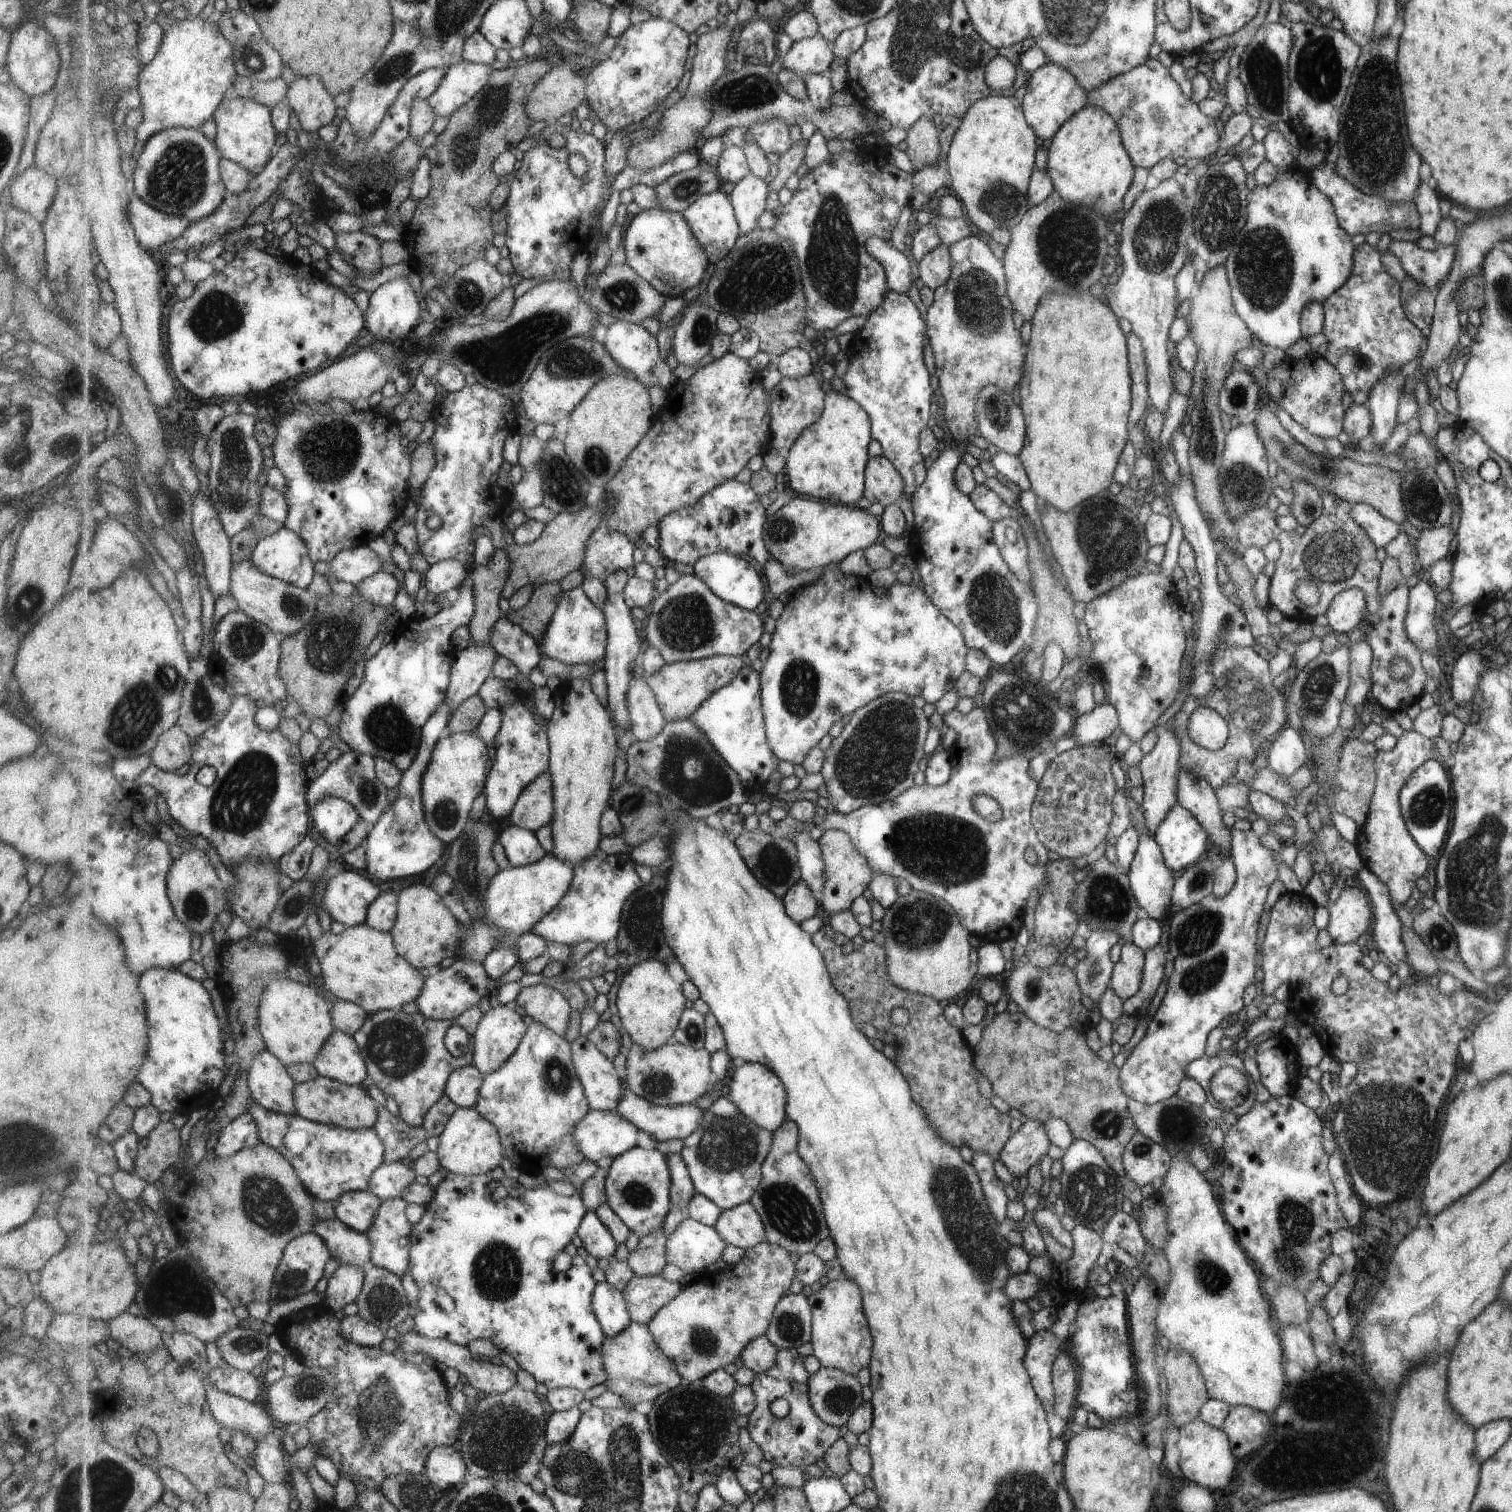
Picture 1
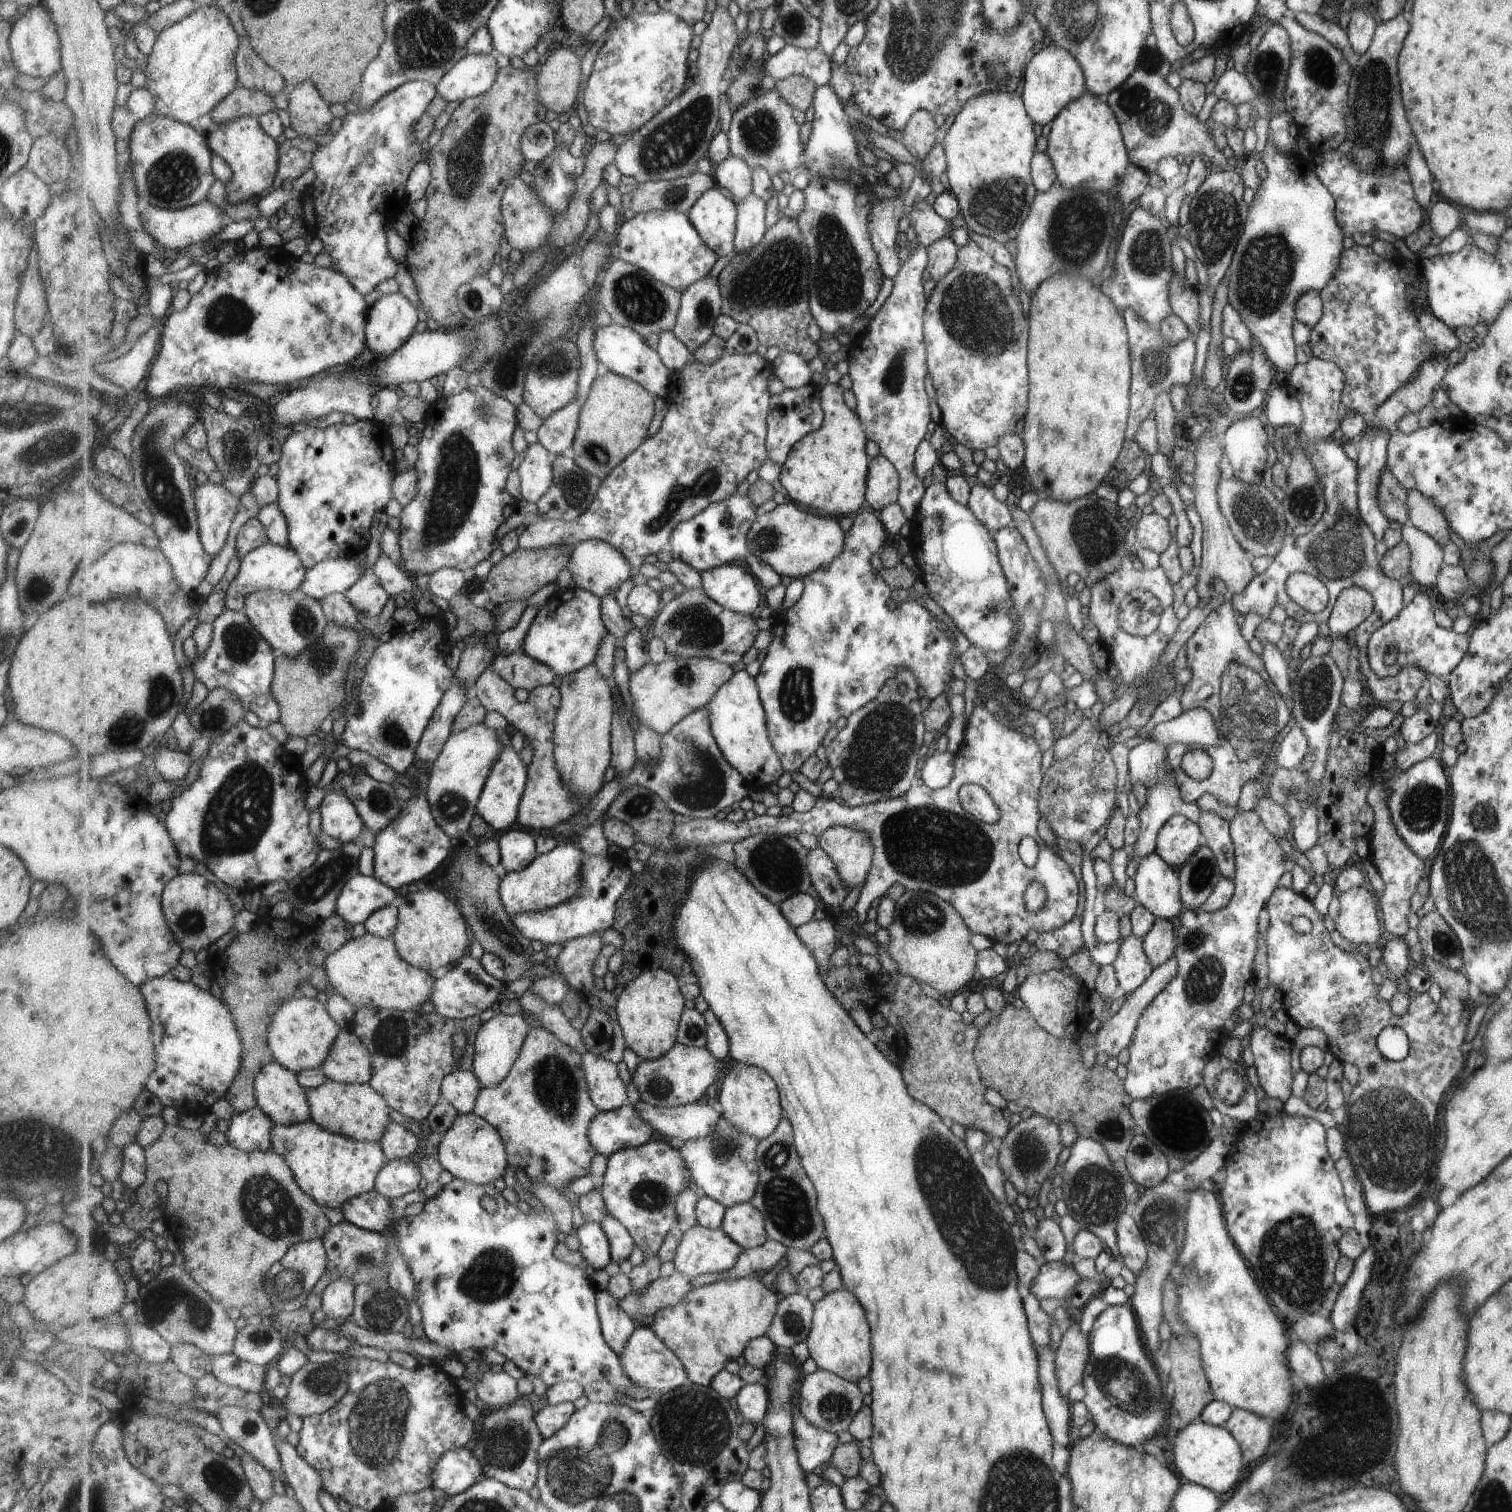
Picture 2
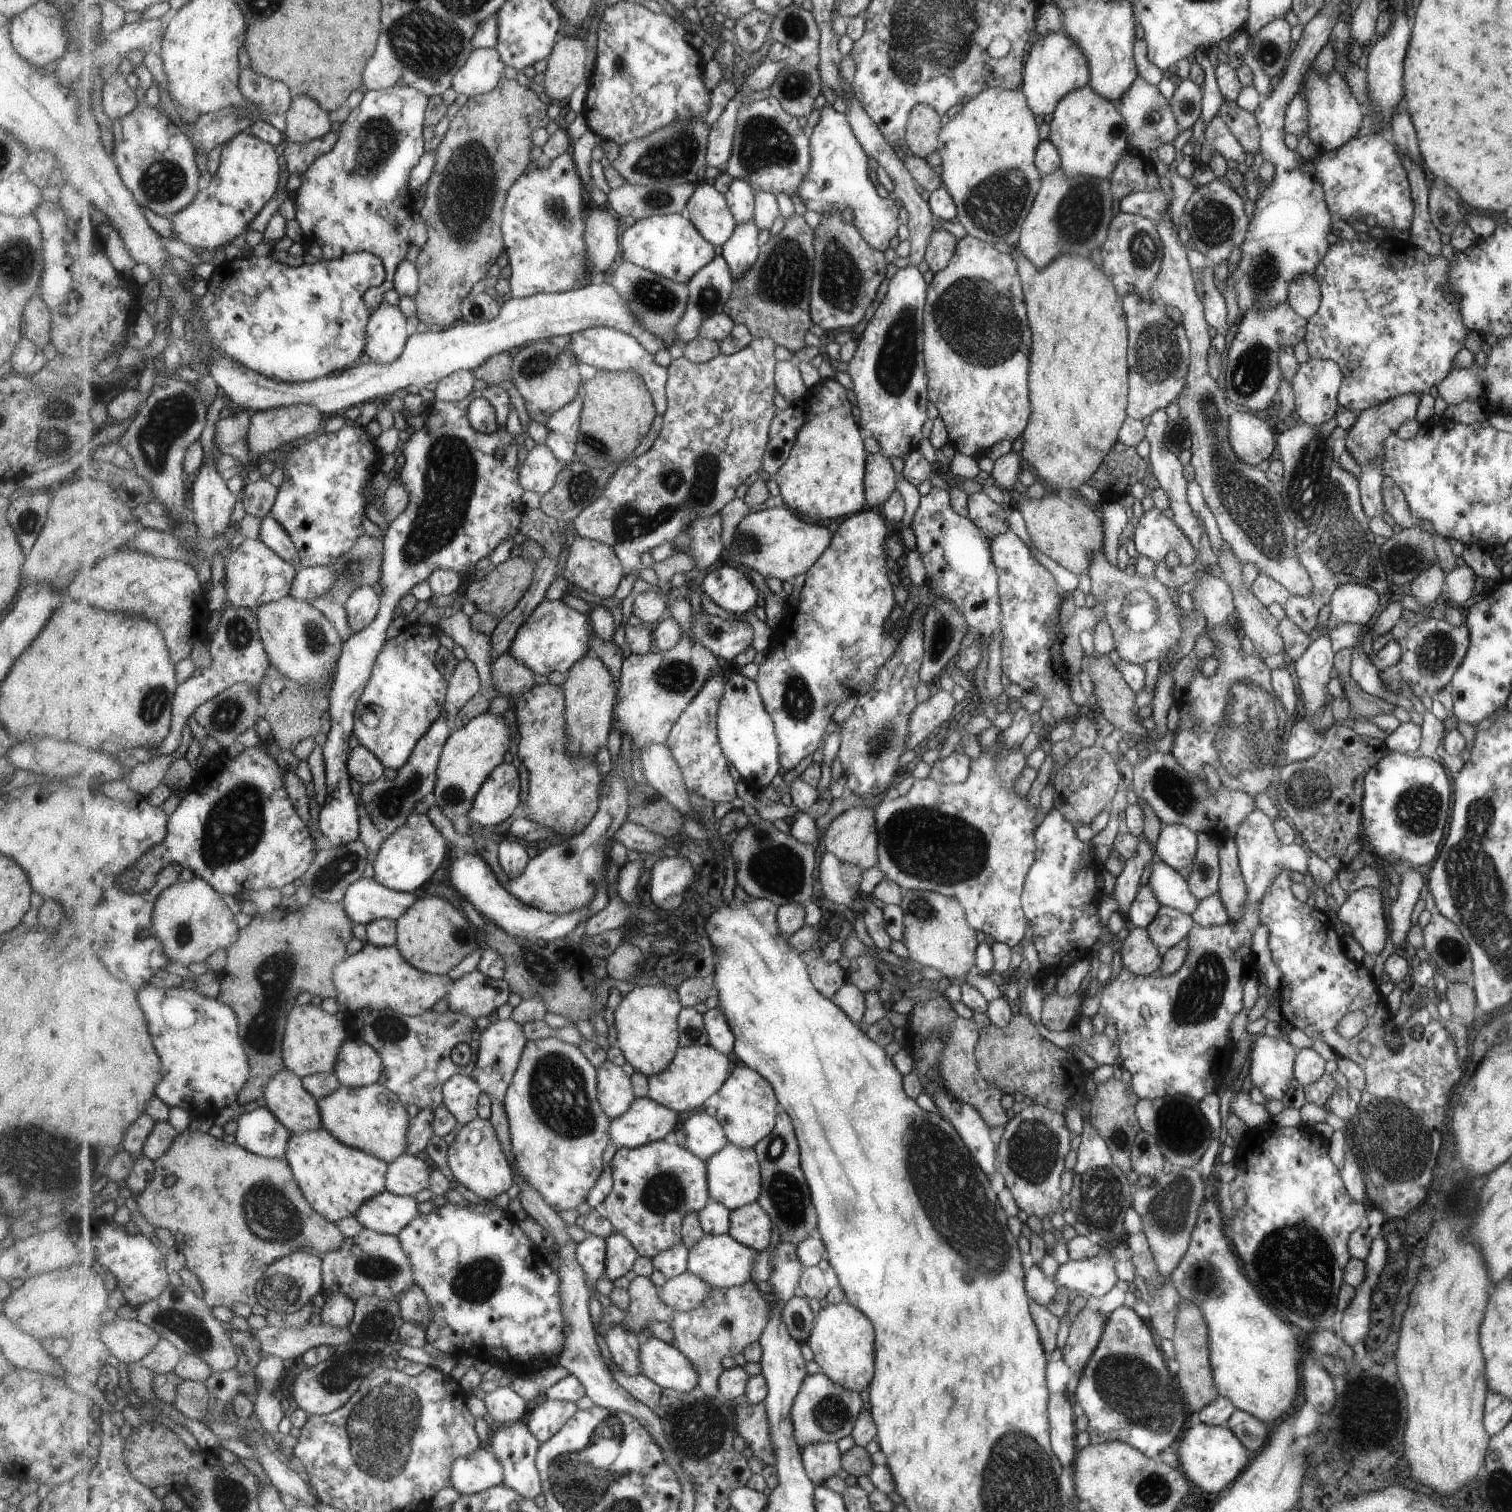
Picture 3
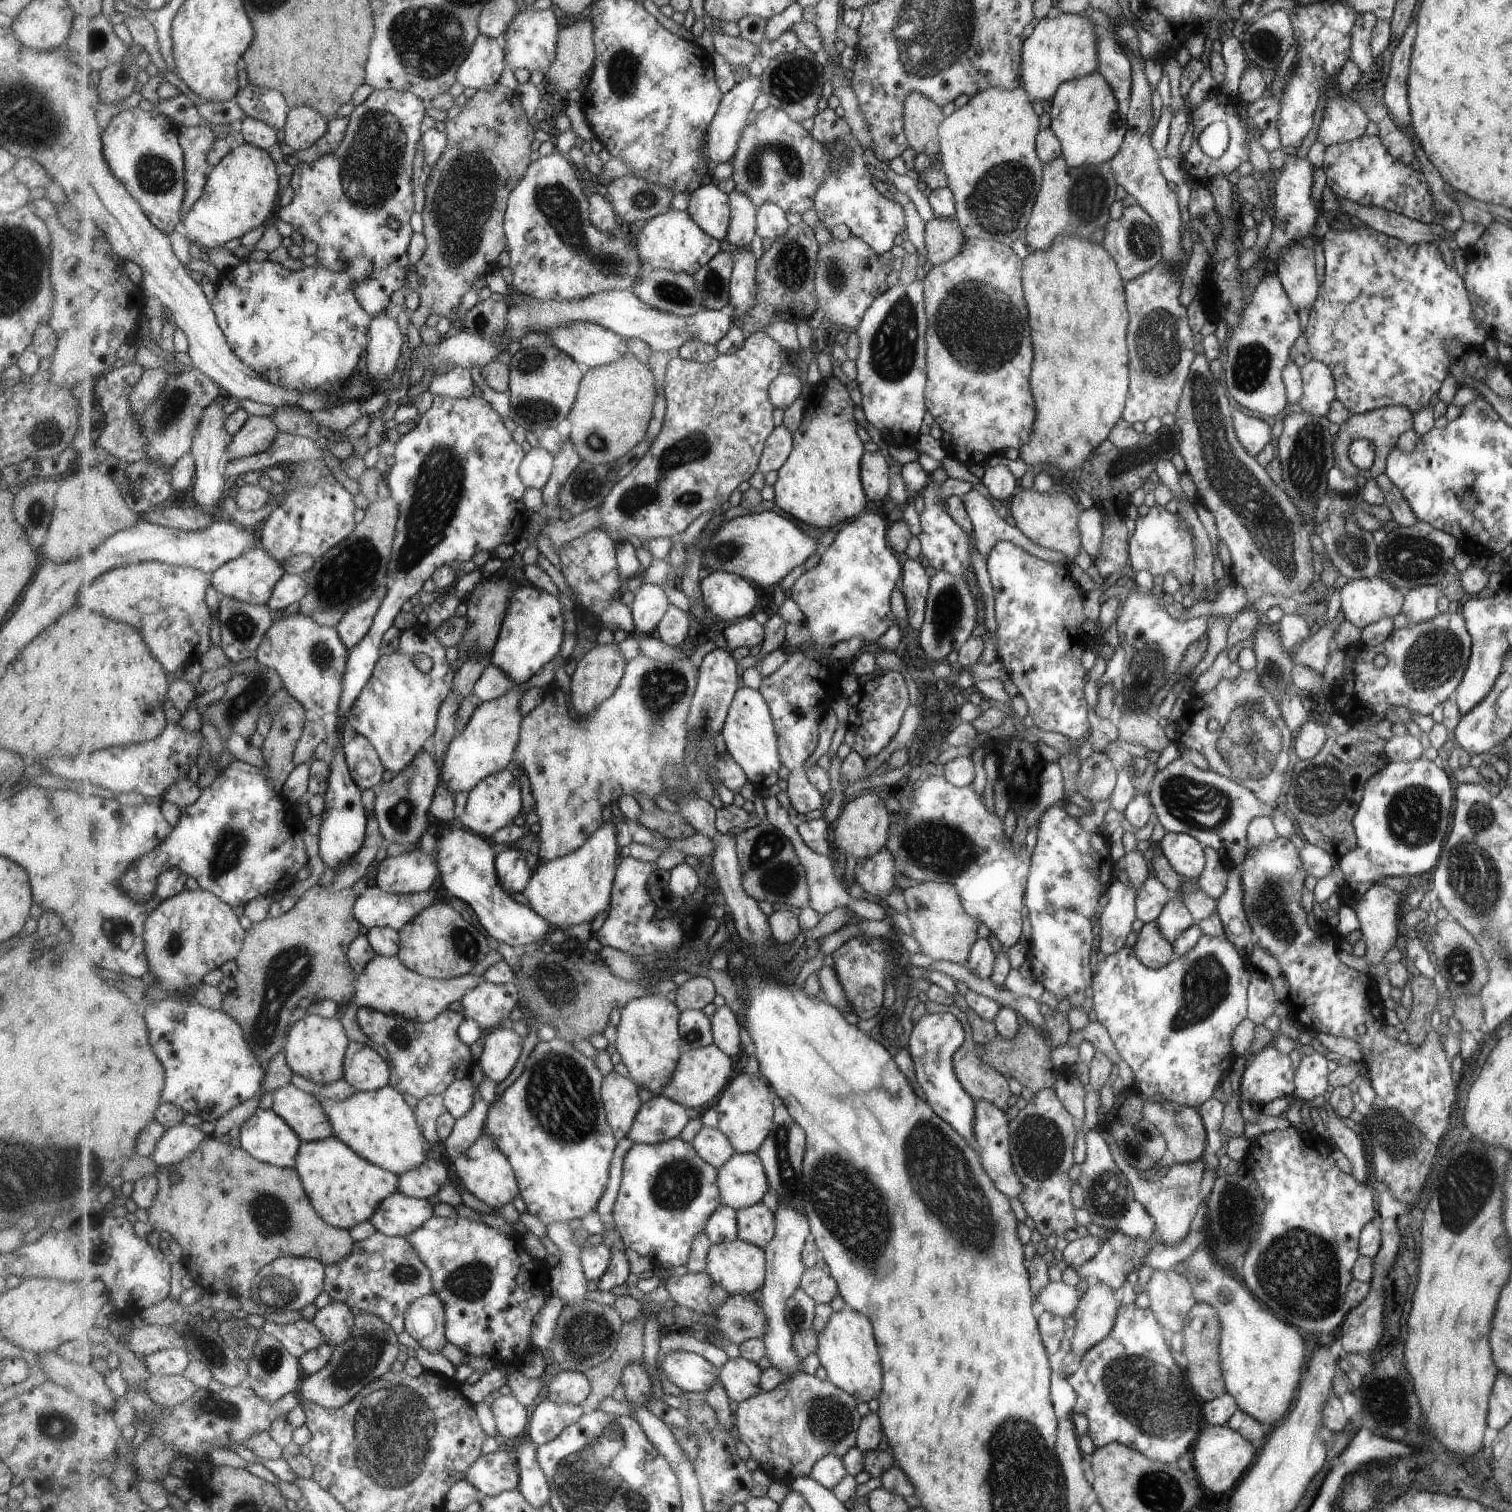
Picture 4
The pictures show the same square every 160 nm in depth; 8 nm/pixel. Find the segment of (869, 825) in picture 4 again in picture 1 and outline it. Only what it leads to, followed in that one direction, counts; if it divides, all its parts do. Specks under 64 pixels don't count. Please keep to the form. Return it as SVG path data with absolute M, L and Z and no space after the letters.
M831 829L825 832L819 839L824 852L824 861L826 862L827 882L822 894L819 896L821 906L831 914L841 912L849 908L867 888L874 879L874 870L856 845L853 844L852 836L839 829Z

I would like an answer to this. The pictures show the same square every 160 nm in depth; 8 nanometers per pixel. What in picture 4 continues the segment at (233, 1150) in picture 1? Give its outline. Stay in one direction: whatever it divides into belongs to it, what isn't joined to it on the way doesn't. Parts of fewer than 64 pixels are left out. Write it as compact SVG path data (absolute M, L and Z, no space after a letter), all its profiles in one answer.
M258 1109L240 1126L240 1144L259 1161L294 1168L300 1137L274 1110Z

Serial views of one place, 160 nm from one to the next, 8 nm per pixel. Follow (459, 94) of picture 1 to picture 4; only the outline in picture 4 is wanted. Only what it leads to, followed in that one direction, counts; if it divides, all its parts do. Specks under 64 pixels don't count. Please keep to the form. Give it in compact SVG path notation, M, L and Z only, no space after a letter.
M480 34L473 46L468 60L457 72L457 82L465 88L483 90L499 83L505 68L509 68L506 61L503 41L500 38L489 38Z

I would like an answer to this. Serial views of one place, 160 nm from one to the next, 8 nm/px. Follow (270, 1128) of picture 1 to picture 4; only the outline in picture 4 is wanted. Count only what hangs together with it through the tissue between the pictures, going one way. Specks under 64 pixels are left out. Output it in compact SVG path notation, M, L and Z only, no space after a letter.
M339 1138L301 1142L295 1169L304 1181L305 1191L316 1212L327 1224L351 1230L371 1219L389 1196L400 1191L400 1176L361 1157Z

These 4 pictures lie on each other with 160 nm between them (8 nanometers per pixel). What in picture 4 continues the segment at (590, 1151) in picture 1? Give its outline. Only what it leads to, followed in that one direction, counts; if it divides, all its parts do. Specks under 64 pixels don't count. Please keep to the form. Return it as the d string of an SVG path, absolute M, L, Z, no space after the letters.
M662 1094L641 1106L633 1128L627 1138L635 1144L661 1144L679 1137L683 1128L693 1119L692 1111L675 1100L669 1100Z

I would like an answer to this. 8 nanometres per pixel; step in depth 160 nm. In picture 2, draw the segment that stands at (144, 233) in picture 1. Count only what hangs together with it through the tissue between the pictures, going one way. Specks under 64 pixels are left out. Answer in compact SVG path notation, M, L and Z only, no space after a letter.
M209 199L184 209L169 210L156 207L155 205L141 203L139 206L140 219L145 231L157 242L161 248L167 247L173 250L183 250L189 244L201 242L207 245L211 236L219 234L223 226L229 223L225 212L219 206L215 206Z

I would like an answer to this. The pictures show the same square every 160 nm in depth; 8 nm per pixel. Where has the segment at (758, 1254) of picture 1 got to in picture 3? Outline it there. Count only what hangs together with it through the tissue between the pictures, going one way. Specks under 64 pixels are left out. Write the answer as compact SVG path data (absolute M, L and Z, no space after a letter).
M755 1280L730 1289L714 1287L707 1298L696 1308L677 1312L671 1324L674 1328L674 1341L671 1343L684 1352L695 1365L700 1376L698 1384L707 1396L720 1395L720 1378L725 1372L725 1357L743 1354L745 1348L757 1342L764 1334L772 1306L763 1300L763 1293Z

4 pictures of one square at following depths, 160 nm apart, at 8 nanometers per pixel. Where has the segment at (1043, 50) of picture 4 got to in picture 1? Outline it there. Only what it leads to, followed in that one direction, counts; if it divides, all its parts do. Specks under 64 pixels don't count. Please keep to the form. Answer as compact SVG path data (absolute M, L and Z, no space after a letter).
M1047 60L1029 76L1021 102L1022 113L1039 139L1052 138L1069 116L1087 104L1087 92L1068 69Z

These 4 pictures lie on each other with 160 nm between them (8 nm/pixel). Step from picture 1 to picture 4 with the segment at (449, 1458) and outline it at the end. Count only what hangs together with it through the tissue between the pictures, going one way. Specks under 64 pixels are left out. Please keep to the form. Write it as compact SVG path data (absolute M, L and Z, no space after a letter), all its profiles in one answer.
M507 1445L493 1453L482 1453L469 1468L467 1482L471 1482L482 1496L495 1497L509 1490L518 1490L519 1464L517 1456Z

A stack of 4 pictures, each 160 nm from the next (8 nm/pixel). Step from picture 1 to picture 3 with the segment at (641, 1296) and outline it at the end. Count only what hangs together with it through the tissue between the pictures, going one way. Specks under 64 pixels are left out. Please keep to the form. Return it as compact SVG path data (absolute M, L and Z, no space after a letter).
M687 1270L671 1277L661 1287L660 1295L669 1306L681 1312L696 1309L713 1289L701 1276Z

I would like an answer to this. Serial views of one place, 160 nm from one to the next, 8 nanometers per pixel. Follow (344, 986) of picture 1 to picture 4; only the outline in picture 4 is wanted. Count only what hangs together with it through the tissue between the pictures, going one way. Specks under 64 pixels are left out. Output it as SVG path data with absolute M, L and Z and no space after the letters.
M377 953L375 958L365 966L365 970L361 974L356 974L355 996L351 1004L356 1005L358 1009L367 1007L393 1017L398 1015L427 1023L436 1020L441 1012L446 1012L453 1002L461 1003L461 1000L464 1000L464 997L481 982L486 982L483 974L477 976L468 973L449 979L430 978L409 969L398 955L388 956Z

